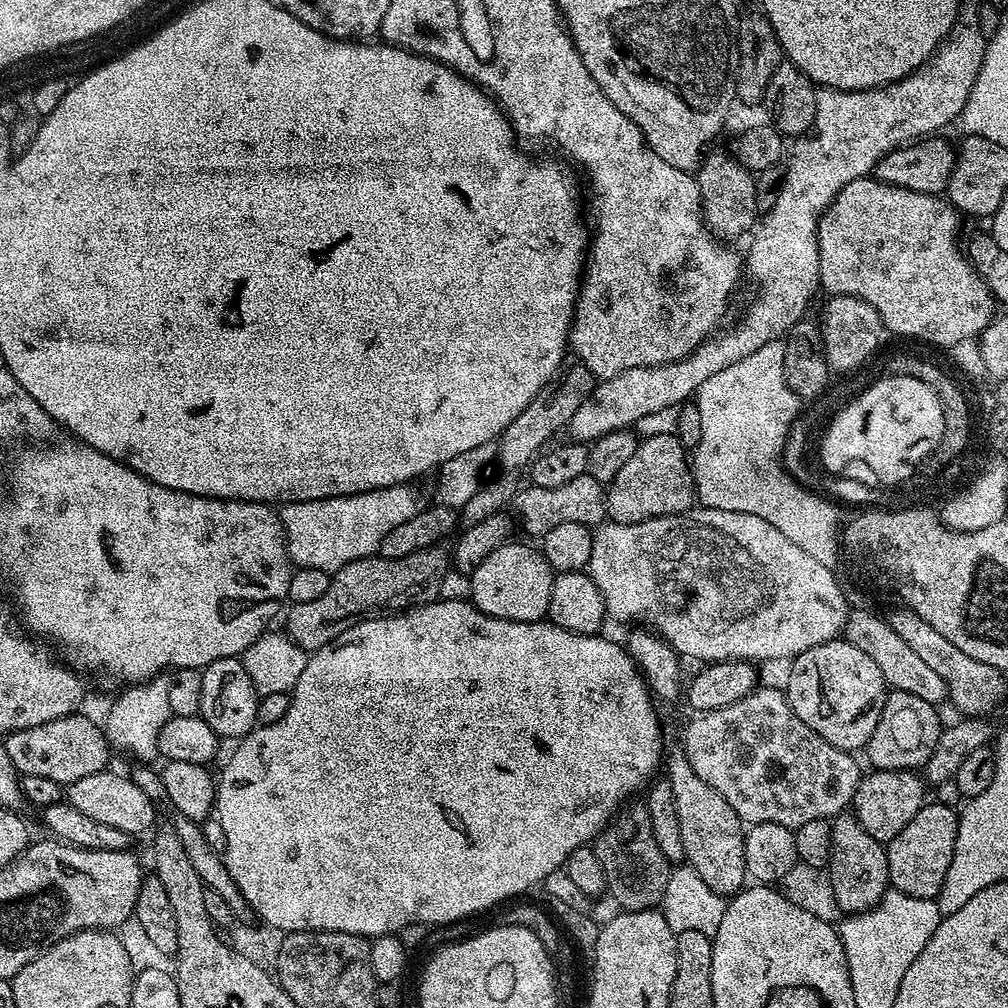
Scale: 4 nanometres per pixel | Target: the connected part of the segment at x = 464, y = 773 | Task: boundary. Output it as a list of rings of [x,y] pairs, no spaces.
[[[438,599],[438,600],[433,600],[433,601],[432,601],[432,603],[430,603],[430,604],[422,604],[422,605],[420,605],[420,607],[419,607],[419,608],[410,608],[410,609],[407,609],[407,610],[405,610],[405,611],[403,611],[403,612],[401,612],[401,613],[399,613],[399,614],[381,614],[381,615],[378,615],[378,616],[373,616],[373,617],[371,617],[371,618],[369,618],[369,619],[367,619],[367,620],[358,620],[358,621],[356,621],[356,623],[355,623],[355,624],[349,624],[349,625],[347,625],[347,627],[345,627],[345,628],[344,628],[344,629],[343,629],[343,630],[340,630],[340,631],[337,631],[337,634],[336,634],[336,636],[335,636],[335,637],[334,637],[334,638],[333,638],[333,639],[332,639],[332,641],[330,641],[330,643],[328,643],[328,644],[327,644],[327,645],[326,645],[326,646],[322,646],[322,647],[321,647],[321,648],[320,648],[320,649],[319,649],[319,650],[317,650],[317,652],[314,652],[314,653],[311,653],[311,655],[309,655],[309,657],[308,657],[308,661],[307,661],[307,662],[306,662],[306,670],[302,670],[302,678],[298,678],[298,682],[297,682],[297,683],[296,683],[296,685],[294,685],[294,687],[293,687],[293,688],[292,688],[292,691],[291,691],[291,693],[290,693],[290,695],[291,695],[291,698],[292,698],[292,701],[291,701],[291,702],[290,702],[290,710],[286,710],[286,714],[282,714],[282,718],[278,718],[278,722],[274,722],[274,723],[273,723],[273,724],[260,724],[260,725],[259,725],[259,726],[257,726],[257,727],[255,727],[255,728],[253,728],[253,729],[252,729],[252,731],[251,731],[251,732],[249,732],[249,733],[248,733],[248,735],[247,735],[247,736],[245,736],[245,737],[243,737],[243,739],[241,739],[241,740],[240,740],[240,741],[239,741],[239,743],[237,743],[237,744],[240,744],[240,745],[238,745],[238,746],[237,746],[237,748],[236,748],[236,749],[234,749],[234,750],[233,750],[233,752],[232,752],[232,757],[230,757],[230,758],[229,758],[229,760],[228,760],[228,761],[226,761],[226,762],[225,762],[225,764],[224,764],[224,769],[222,769],[222,770],[221,770],[221,772],[220,772],[220,776],[219,776],[219,772],[218,772],[218,779],[217,779],[217,780],[216,780],[216,803],[215,803],[215,805],[214,805],[214,816],[215,816],[215,819],[218,819],[218,820],[220,820],[220,821],[221,821],[221,822],[222,822],[222,830],[223,830],[223,831],[225,831],[225,833],[226,833],[226,846],[225,846],[225,847],[224,847],[224,850],[223,850],[223,853],[222,853],[222,855],[223,855],[223,857],[224,857],[224,861],[225,861],[225,862],[226,862],[226,866],[227,866],[227,867],[228,867],[228,869],[229,869],[229,870],[230,870],[230,878],[234,878],[234,882],[235,882],[235,883],[236,883],[236,885],[237,885],[237,886],[238,886],[238,890],[239,890],[239,891],[240,891],[240,892],[241,892],[241,893],[242,893],[242,894],[243,894],[243,895],[244,895],[244,903],[245,903],[245,904],[247,904],[247,905],[248,905],[248,907],[249,907],[249,908],[251,908],[251,909],[252,909],[252,911],[253,911],[253,912],[255,912],[255,913],[256,913],[256,915],[257,915],[257,917],[259,917],[259,919],[261,919],[261,920],[263,920],[263,921],[264,921],[264,923],[266,923],[266,924],[268,924],[268,925],[270,925],[270,926],[271,926],[271,927],[272,927],[272,928],[276,928],[276,929],[277,929],[277,930],[279,930],[279,932],[280,932],[280,933],[281,933],[281,934],[287,934],[287,933],[289,933],[289,932],[341,932],[341,933],[342,933],[342,934],[354,934],[354,935],[355,935],[355,936],[362,936],[362,937],[365,937],[365,938],[375,938],[375,937],[378,937],[378,936],[390,936],[390,935],[393,935],[393,934],[397,934],[397,933],[398,933],[398,932],[399,932],[399,931],[400,931],[400,930],[402,930],[402,928],[403,928],[403,927],[404,927],[404,926],[407,926],[407,925],[409,925],[409,924],[411,924],[411,923],[424,923],[424,924],[427,924],[427,925],[429,925],[429,926],[435,926],[435,924],[452,924],[452,923],[454,923],[454,922],[455,922],[455,920],[460,920],[460,919],[462,919],[462,918],[463,918],[463,916],[472,916],[472,915],[474,915],[474,914],[475,914],[475,912],[484,912],[484,911],[486,911],[486,910],[487,910],[487,908],[492,908],[492,907],[494,907],[494,906],[495,906],[495,904],[500,904],[500,903],[502,903],[502,902],[503,902],[503,900],[508,900],[508,899],[509,899],[509,900],[508,900],[508,901],[511,901],[511,900],[512,900],[512,899],[513,899],[513,898],[520,898],[520,897],[523,897],[523,896],[520,896],[520,895],[522,895],[522,894],[523,894],[523,892],[524,892],[524,891],[526,891],[526,890],[527,890],[527,888],[532,888],[532,887],[534,887],[534,886],[535,886],[535,884],[536,884],[536,887],[537,887],[537,886],[540,886],[540,885],[543,885],[543,882],[544,882],[544,880],[545,880],[545,878],[546,878],[546,877],[547,877],[547,876],[549,876],[549,875],[550,875],[550,874],[554,874],[554,873],[555,873],[555,872],[558,872],[558,871],[561,871],[561,869],[563,869],[563,866],[564,866],[564,864],[565,864],[565,862],[566,862],[566,861],[567,861],[567,860],[568,860],[568,856],[569,856],[569,855],[570,855],[570,853],[571,853],[571,852],[573,852],[573,851],[574,851],[574,850],[578,850],[578,849],[579,849],[579,848],[583,848],[583,847],[585,847],[585,846],[588,846],[588,845],[591,845],[591,844],[592,844],[592,843],[593,843],[593,841],[595,841],[595,839],[596,839],[596,837],[597,837],[597,836],[599,836],[599,834],[600,834],[600,832],[601,832],[601,831],[602,831],[602,829],[603,829],[603,828],[604,828],[604,827],[605,827],[605,826],[607,826],[607,824],[608,824],[608,823],[610,823],[610,821],[611,821],[611,819],[612,819],[612,817],[613,817],[613,816],[615,816],[615,815],[616,815],[616,813],[617,813],[617,812],[619,812],[619,811],[620,811],[620,809],[621,809],[621,807],[622,807],[622,805],[623,805],[623,804],[624,804],[624,803],[625,803],[625,801],[627,801],[627,800],[628,800],[628,799],[629,799],[629,798],[632,798],[632,797],[628,797],[628,798],[627,798],[627,796],[632,796],[632,795],[634,795],[634,794],[635,794],[635,792],[636,792],[636,791],[638,791],[638,790],[639,790],[639,788],[641,788],[641,790],[644,790],[644,789],[647,789],[647,788],[648,788],[648,787],[649,787],[649,784],[650,784],[650,781],[651,781],[651,780],[652,780],[652,779],[653,779],[653,777],[655,777],[655,776],[656,776],[656,775],[657,775],[657,773],[656,773],[656,774],[655,774],[655,772],[656,772],[656,771],[658,771],[658,770],[659,770],[659,768],[660,768],[660,771],[661,771],[661,768],[662,768],[662,761],[663,761],[663,760],[664,760],[664,759],[665,759],[665,756],[666,756],[666,753],[665,753],[665,741],[666,741],[666,736],[665,736],[665,734],[664,734],[664,735],[663,735],[663,734],[662,734],[662,733],[660,733],[660,720],[659,720],[659,718],[658,718],[658,717],[656,717],[656,708],[657,708],[657,705],[656,705],[656,704],[655,704],[655,703],[654,703],[654,700],[653,700],[653,697],[652,697],[652,696],[651,696],[651,695],[650,695],[650,693],[649,693],[649,689],[648,689],[648,686],[647,686],[647,685],[646,685],[646,684],[645,684],[645,680],[644,680],[644,676],[643,676],[643,674],[642,674],[642,673],[641,673],[641,672],[640,672],[640,671],[639,671],[639,669],[638,669],[638,668],[637,668],[637,666],[636,666],[636,664],[635,664],[635,662],[634,662],[634,661],[633,661],[633,660],[632,660],[632,659],[631,659],[631,657],[630,657],[630,656],[629,656],[629,654],[628,654],[628,650],[627,650],[627,647],[625,647],[625,645],[624,645],[624,644],[623,644],[623,643],[620,643],[620,644],[615,644],[615,642],[614,642],[614,641],[612,641],[612,640],[607,640],[607,638],[606,638],[606,637],[604,637],[604,634],[597,634],[597,635],[594,635],[594,636],[583,636],[583,635],[582,635],[582,634],[578,634],[578,633],[577,633],[577,632],[571,632],[571,631],[570,631],[570,630],[566,630],[566,629],[565,629],[565,628],[563,628],[563,627],[562,627],[562,626],[558,626],[558,625],[557,625],[557,624],[553,624],[553,623],[551,623],[551,622],[545,622],[545,621],[544,621],[544,620],[535,620],[535,622],[533,622],[533,623],[532,623],[532,624],[531,624],[531,623],[530,623],[530,622],[514,622],[514,621],[513,621],[513,620],[499,620],[499,619],[498,619],[498,618],[494,618],[494,617],[493,617],[493,616],[487,616],[487,615],[486,615],[486,613],[485,613],[485,612],[483,612],[483,611],[482,611],[482,610],[478,610],[478,609],[477,609],[477,608],[476,608],[476,605],[475,605],[475,604],[473,604],[473,603],[471,603],[471,602],[469,602],[469,601],[466,601],[466,600],[442,600],[442,599]]]

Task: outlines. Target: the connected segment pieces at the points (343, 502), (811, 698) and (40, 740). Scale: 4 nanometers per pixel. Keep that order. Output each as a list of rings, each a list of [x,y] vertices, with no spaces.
[[[395,484],[353,496],[283,505],[278,515],[284,527],[288,559],[296,568],[313,568],[331,574],[350,562],[377,555],[382,538],[402,526],[402,522],[410,522],[418,510],[416,496],[410,489],[408,484]]]
[[[837,638],[830,642],[822,642],[791,661],[792,669],[788,672],[786,695],[794,714],[806,722],[816,735],[820,735],[830,746],[841,748],[844,752],[855,753],[855,748],[863,749],[868,743],[870,734],[874,734],[874,726],[878,726],[878,718],[884,709],[884,699],[889,694],[888,683],[882,678],[882,670],[878,670],[878,662],[869,658],[858,646],[849,640]]]
[[[73,714],[63,716],[54,722],[42,722],[30,730],[12,732],[3,741],[10,762],[14,762],[20,776],[39,774],[42,778],[51,778],[62,786],[78,782],[78,778],[87,778],[89,774],[98,774],[109,767],[108,752],[110,745],[104,729],[95,724],[88,716]]]

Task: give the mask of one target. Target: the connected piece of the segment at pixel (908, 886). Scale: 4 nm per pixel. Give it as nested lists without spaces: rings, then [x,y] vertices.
[[[935,802],[925,803],[924,807],[906,822],[906,830],[898,834],[886,846],[888,854],[888,883],[895,891],[908,894],[910,898],[935,900],[942,890],[946,870],[950,870],[950,858],[954,858],[954,842],[958,838],[957,809],[942,806]]]

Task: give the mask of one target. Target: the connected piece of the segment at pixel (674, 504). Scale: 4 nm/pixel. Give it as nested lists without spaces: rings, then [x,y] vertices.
[[[668,430],[660,436],[641,439],[637,443],[633,456],[626,462],[626,466],[622,466],[622,470],[618,470],[611,484],[607,485],[607,519],[613,524],[633,524],[634,522],[646,522],[650,518],[659,516],[677,516],[691,510],[697,503],[696,478],[689,453],[687,456],[684,452],[687,452],[686,446],[680,441],[679,435]]]

